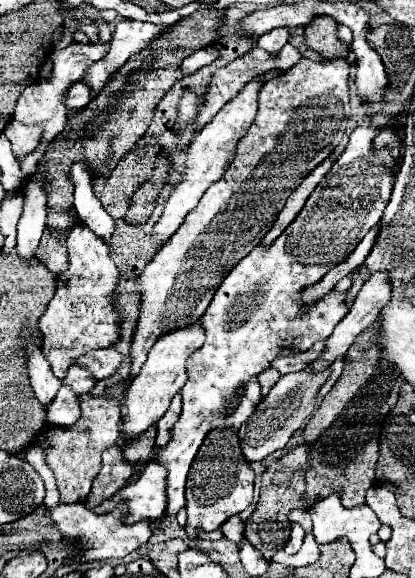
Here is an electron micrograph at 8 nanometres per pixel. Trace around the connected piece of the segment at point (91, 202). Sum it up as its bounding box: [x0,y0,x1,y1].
[69,163,113,239]

